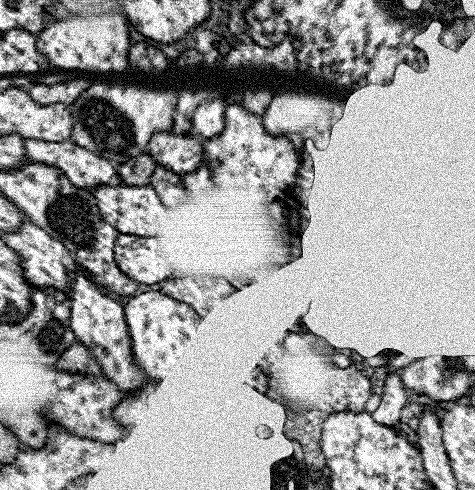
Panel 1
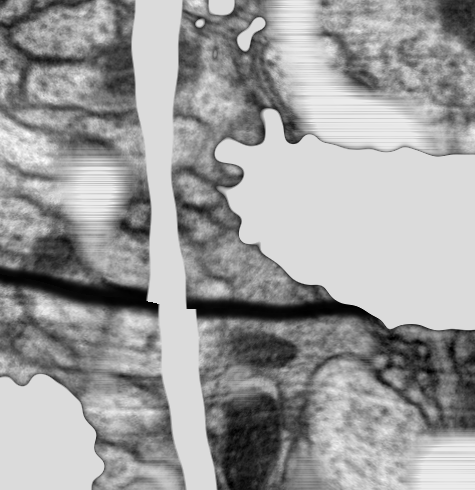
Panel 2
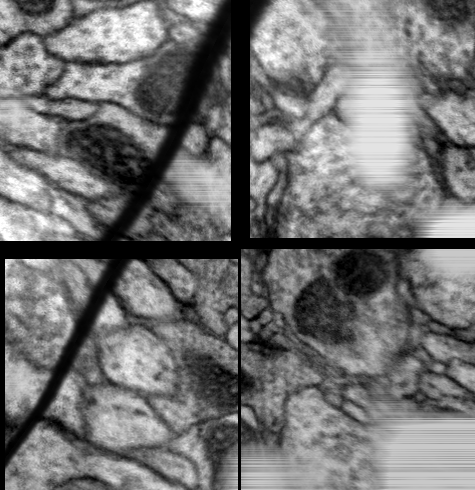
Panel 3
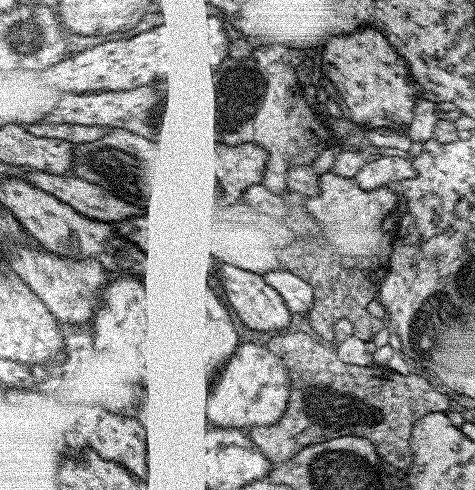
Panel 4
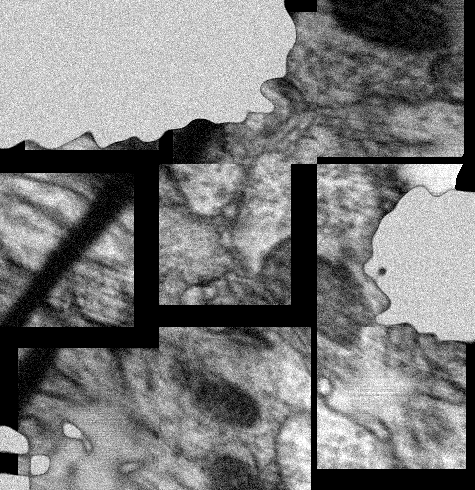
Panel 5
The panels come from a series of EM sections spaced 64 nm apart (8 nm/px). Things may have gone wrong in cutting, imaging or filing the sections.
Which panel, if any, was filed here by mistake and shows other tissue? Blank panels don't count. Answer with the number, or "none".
none

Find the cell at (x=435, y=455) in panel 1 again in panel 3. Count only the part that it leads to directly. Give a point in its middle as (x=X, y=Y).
(x=323, y=278)

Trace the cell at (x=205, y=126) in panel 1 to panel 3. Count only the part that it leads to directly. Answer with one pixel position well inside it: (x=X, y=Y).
(x=195, y=139)

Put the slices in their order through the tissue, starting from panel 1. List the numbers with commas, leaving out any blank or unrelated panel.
1, 5, 2, 4, 3

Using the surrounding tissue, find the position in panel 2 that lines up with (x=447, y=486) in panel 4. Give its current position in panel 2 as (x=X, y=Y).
(x=346, y=430)

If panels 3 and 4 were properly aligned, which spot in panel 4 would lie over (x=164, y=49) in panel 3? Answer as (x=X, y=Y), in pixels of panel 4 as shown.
(x=224, y=64)

